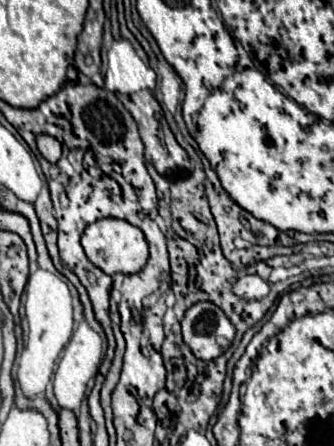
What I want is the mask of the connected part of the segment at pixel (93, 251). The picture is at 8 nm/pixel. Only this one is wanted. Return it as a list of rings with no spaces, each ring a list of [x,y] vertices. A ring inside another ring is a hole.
[[[99,219],[97,223],[91,223],[81,237],[81,245],[89,261],[107,275],[139,273],[149,259],[149,249],[143,231],[121,219]]]

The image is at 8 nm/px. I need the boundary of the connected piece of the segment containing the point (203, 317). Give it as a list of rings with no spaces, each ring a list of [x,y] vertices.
[[[213,303],[193,305],[181,321],[183,341],[197,359],[217,359],[233,341],[235,327]]]

